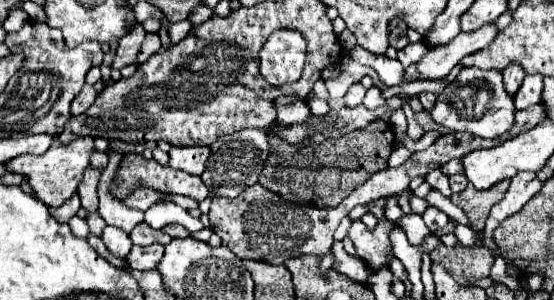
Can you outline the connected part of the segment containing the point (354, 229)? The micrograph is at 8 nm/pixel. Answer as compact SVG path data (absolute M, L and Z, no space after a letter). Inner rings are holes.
M353 221L349 227L347 237L351 239L353 247L357 249L359 257L367 263L371 271L379 271L387 261L387 255L391 255L391 243L389 243L389 229L395 225L391 221L379 221L377 227L371 231L365 227L363 221Z

